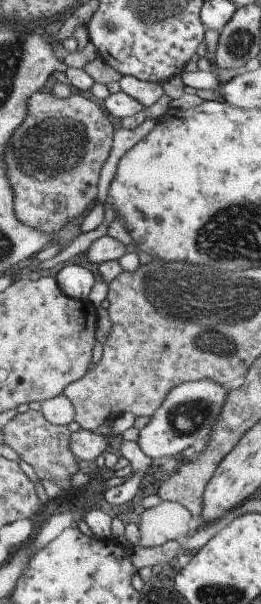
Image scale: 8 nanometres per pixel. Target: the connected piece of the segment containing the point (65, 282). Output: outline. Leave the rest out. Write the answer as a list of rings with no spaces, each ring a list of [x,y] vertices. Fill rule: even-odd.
[[[69,264],[67,268],[63,268],[57,274],[57,282],[61,292],[75,300],[87,300],[93,286],[97,284],[95,274],[81,264]]]

